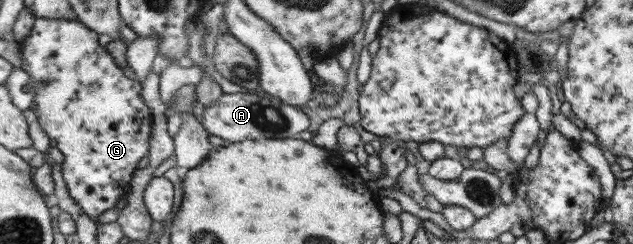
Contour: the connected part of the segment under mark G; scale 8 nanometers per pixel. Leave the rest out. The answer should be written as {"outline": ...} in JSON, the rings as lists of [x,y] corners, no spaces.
{"outline":[[[35,18],[30,36],[26,36],[26,40],[20,44],[21,69],[28,72],[36,87],[30,108],[38,114],[36,125],[56,141],[56,147],[65,156],[62,174],[68,194],[81,206],[80,210],[94,221],[100,214],[113,208],[120,196],[128,194],[140,160],[149,156],[153,126],[153,115],[144,104],[140,82],[124,75],[122,67],[116,64],[106,47],[98,43],[98,36],[80,20]]]}

